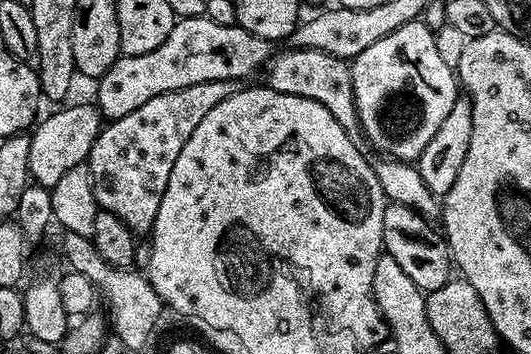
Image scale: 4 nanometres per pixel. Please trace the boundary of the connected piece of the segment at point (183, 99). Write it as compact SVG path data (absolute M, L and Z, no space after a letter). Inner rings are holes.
M238 80L198 82L198 86L158 94L158 98L142 102L126 118L105 123L86 161L86 174L92 180L97 209L114 214L137 237L147 237L158 218L158 206L162 206L162 194L166 182L170 182L170 170L174 170L186 138L194 134L194 126L210 114L215 104L241 88Z

